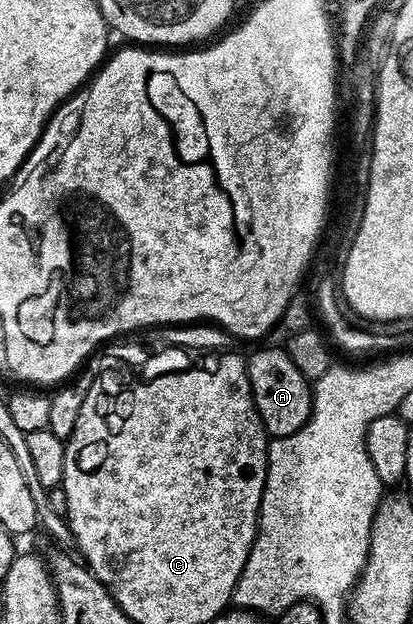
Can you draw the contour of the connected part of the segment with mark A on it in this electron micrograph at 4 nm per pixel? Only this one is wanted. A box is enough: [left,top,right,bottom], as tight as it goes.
[247,346,313,437]

